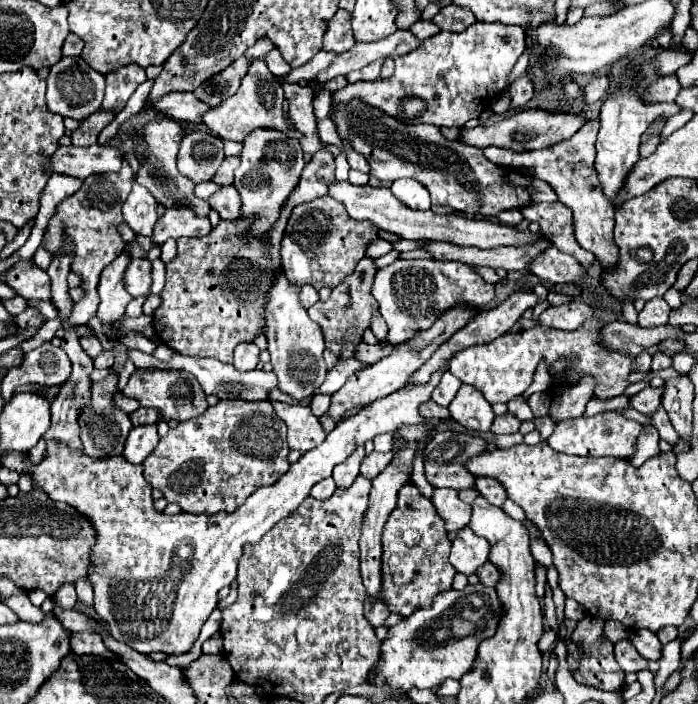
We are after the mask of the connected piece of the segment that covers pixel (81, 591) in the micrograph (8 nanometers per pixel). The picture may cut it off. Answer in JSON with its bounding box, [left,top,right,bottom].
[75,578,93,608]

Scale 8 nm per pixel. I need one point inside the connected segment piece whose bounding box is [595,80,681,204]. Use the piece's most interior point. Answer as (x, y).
(623, 118)

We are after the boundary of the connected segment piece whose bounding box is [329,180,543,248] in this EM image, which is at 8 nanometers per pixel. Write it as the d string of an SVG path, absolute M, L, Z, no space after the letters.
M333 180L329 184L329 196L333 196L335 200L343 202L347 206L347 212L351 214L351 218L355 220L369 220L375 226L379 226L381 230L387 232L395 232L403 238L409 240L419 240L419 238L427 238L427 240L441 240L441 242L451 242L451 244L459 244L459 246L519 246L519 244L527 244L527 242L535 242L537 238L541 238L543 234L531 234L529 230L519 232L513 226L507 224L499 224L499 222L491 222L487 218L483 220L473 220L473 218L465 218L461 214L445 214L445 216L437 216L431 210L413 210L409 206L405 206L403 202L399 202L389 188L373 188L373 186L355 186L351 182L341 182L341 180Z

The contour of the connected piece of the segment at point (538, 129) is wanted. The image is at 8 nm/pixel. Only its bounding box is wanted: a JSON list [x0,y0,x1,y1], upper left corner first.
[461,110,585,152]

